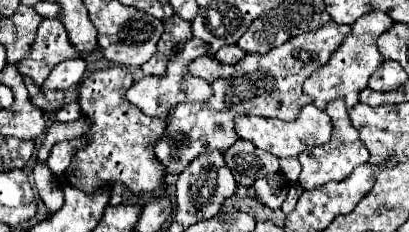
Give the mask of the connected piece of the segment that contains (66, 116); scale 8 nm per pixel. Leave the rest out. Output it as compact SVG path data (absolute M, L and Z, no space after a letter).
M72 100L68 104L64 104L58 112L56 112L56 120L58 122L72 122L72 120L80 120L84 116L84 112L80 110L80 102Z

